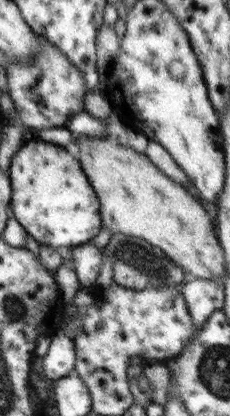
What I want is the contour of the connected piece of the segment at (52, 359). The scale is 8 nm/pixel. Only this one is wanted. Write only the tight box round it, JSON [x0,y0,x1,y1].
[41,331,76,380]

